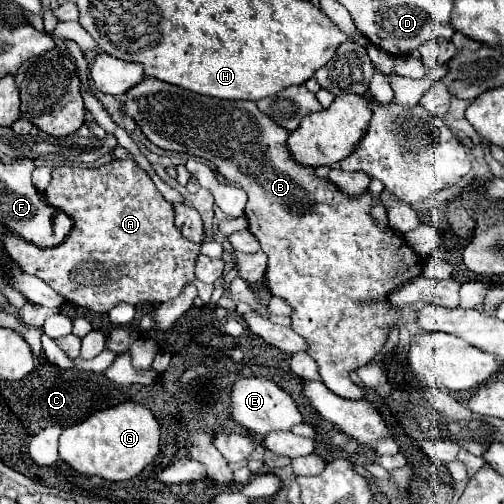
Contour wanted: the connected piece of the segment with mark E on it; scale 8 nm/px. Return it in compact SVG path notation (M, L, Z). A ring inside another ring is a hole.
M249 377L249 379L241 379L233 385L231 391L231 417L247 427L249 431L255 431L257 435L265 435L267 431L289 431L293 425L301 423L303 417L297 409L297 405L293 403L291 395L285 393L281 387L277 387L273 381L269 379L261 379L261 377Z

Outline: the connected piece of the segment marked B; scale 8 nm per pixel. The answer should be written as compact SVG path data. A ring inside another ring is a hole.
M145 77L137 87L131 87L121 101L123 115L141 125L141 133L153 145L211 161L229 183L239 185L247 193L245 215L249 231L259 239L261 249L269 257L265 273L269 293L281 297L293 309L291 327L309 341L309 351L315 355L321 381L345 399L363 399L363 389L351 381L349 373L369 363L381 351L389 329L399 319L399 311L389 303L387 295L423 273L419 257L405 239L391 229L379 229L371 219L371 193L347 197L329 183L329 179L315 177L315 169L293 163L285 145L289 133L267 119L253 101L205 97L153 77ZM369 297L375 297L377 301L363 305L361 301L367 301Z

